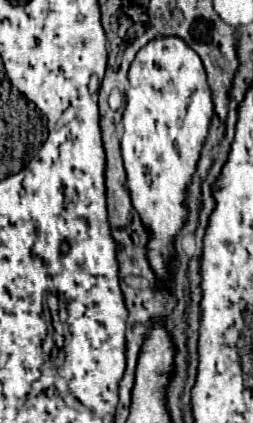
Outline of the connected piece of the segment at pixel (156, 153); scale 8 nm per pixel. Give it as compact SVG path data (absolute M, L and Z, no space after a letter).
M160 37L142 47L128 77L130 89L126 93L122 135L128 189L132 191L132 201L136 203L142 223L152 231L148 243L150 263L158 275L168 277L166 261L174 255L172 241L183 228L188 214L182 203L184 191L196 170L214 105L200 57L178 37Z

